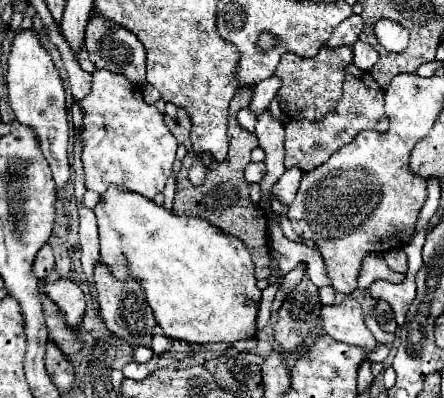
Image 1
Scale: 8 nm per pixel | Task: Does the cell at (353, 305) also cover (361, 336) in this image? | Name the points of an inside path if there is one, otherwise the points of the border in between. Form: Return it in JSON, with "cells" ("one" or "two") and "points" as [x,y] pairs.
{"cells":"one","points":[[347,313]]}

